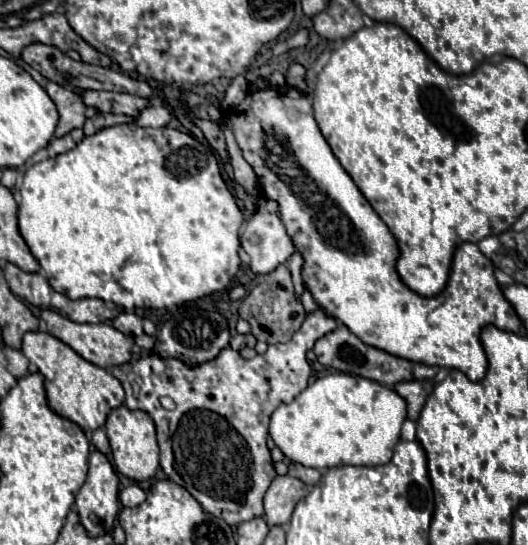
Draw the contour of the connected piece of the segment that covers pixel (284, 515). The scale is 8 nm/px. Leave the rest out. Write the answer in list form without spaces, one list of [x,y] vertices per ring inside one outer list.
[[[290,475],[276,477],[270,489],[264,495],[264,519],[270,527],[286,525],[292,517],[296,503],[308,493],[306,485],[300,479]]]

